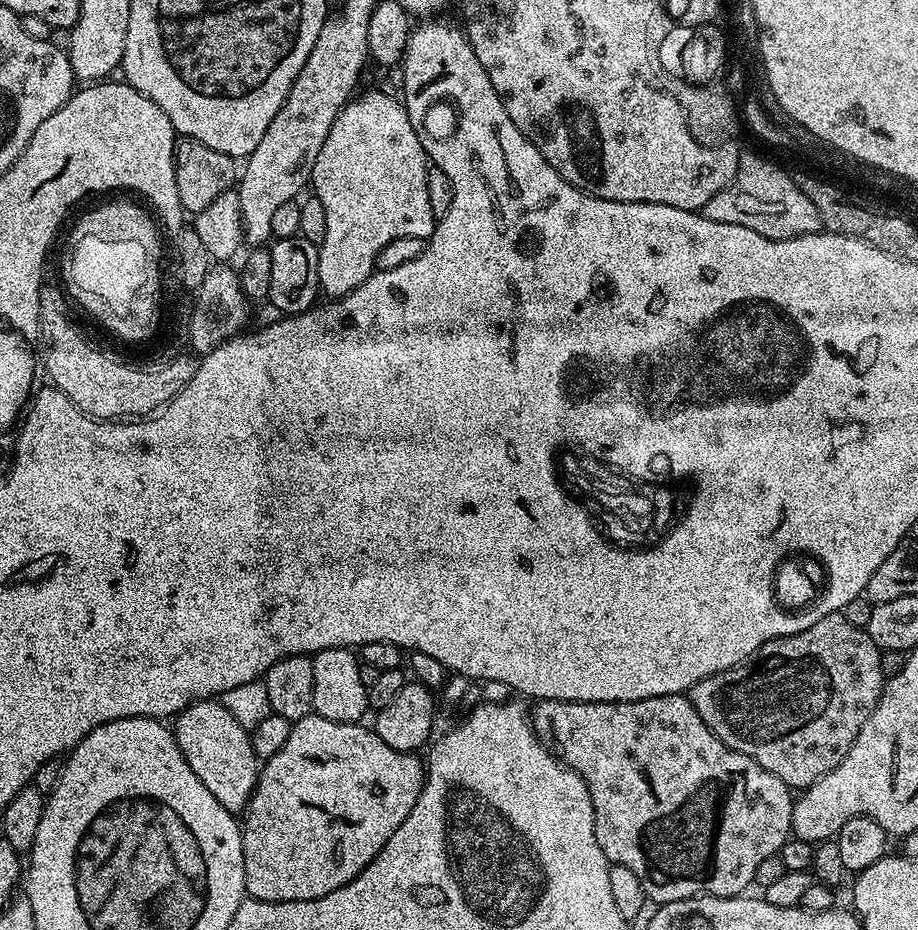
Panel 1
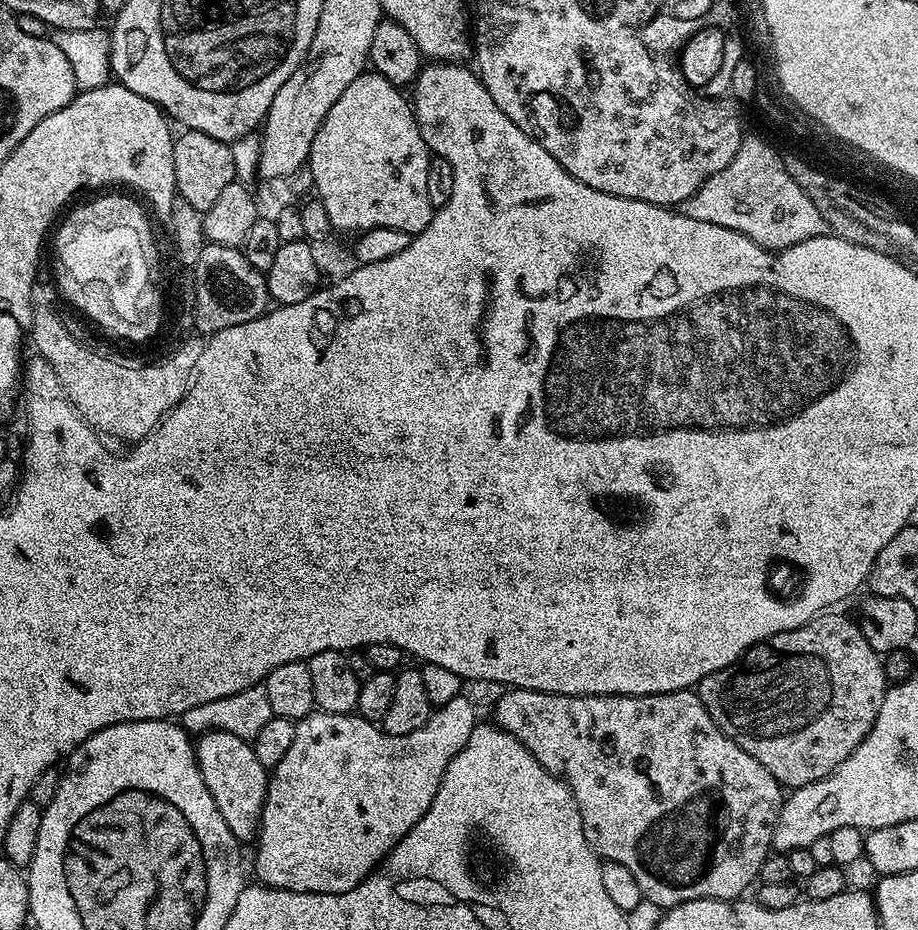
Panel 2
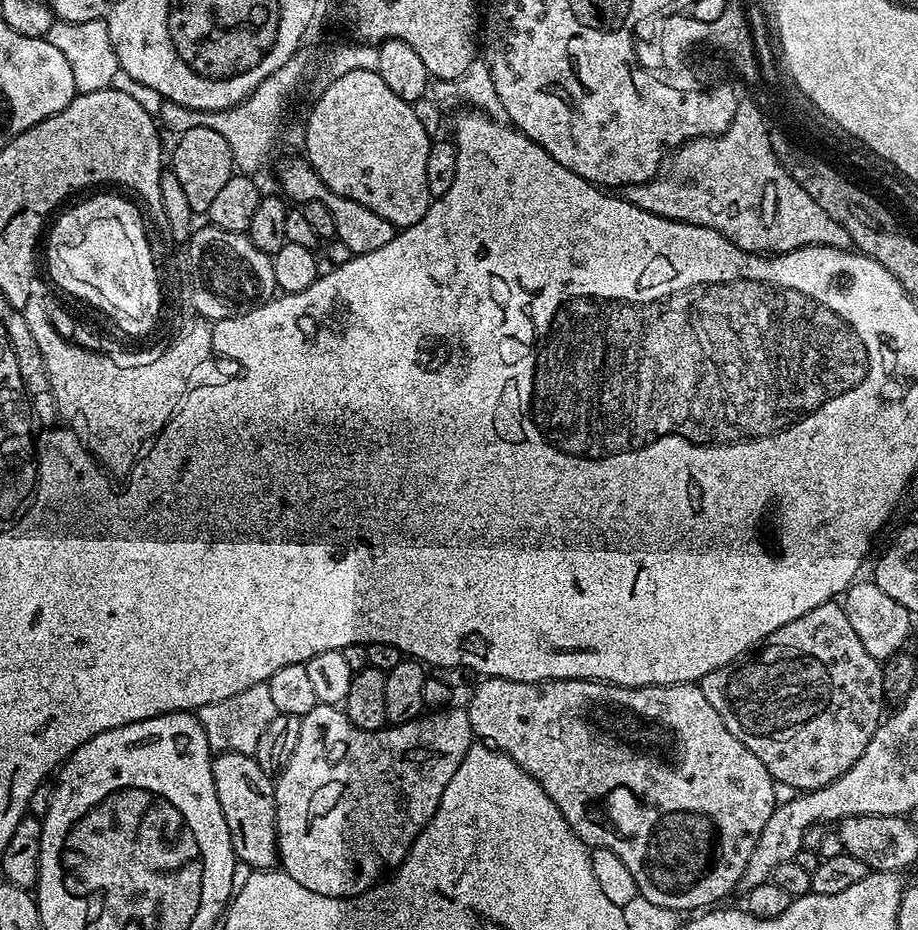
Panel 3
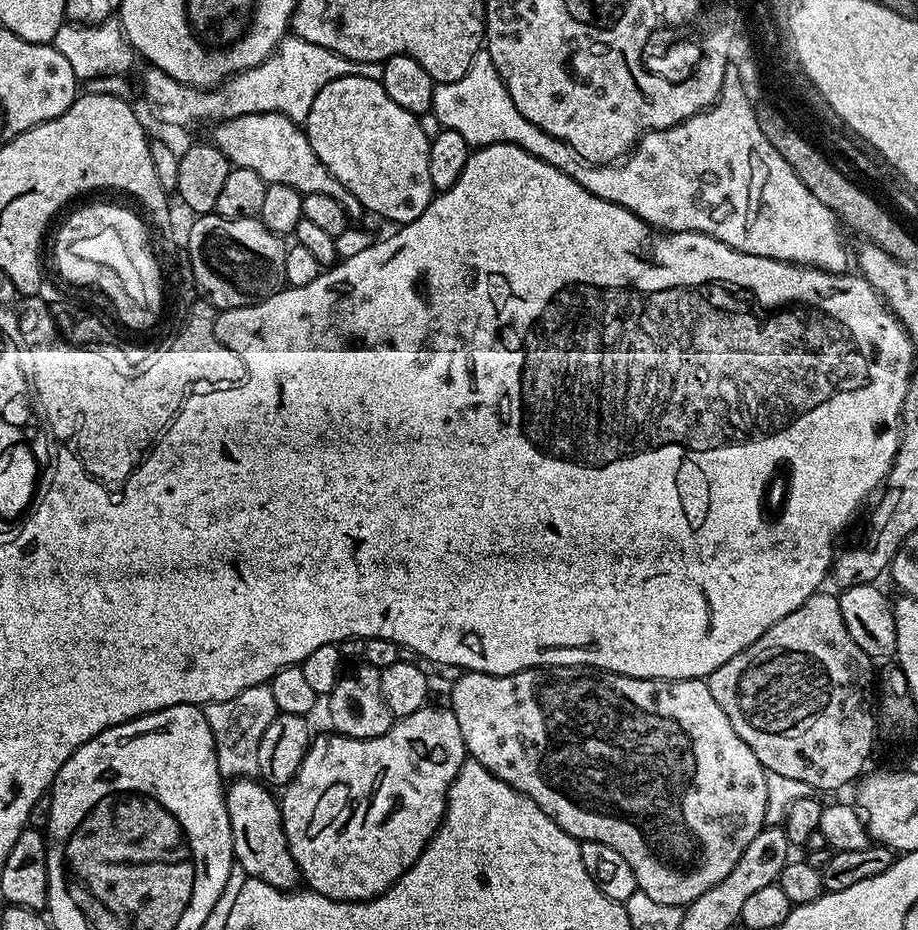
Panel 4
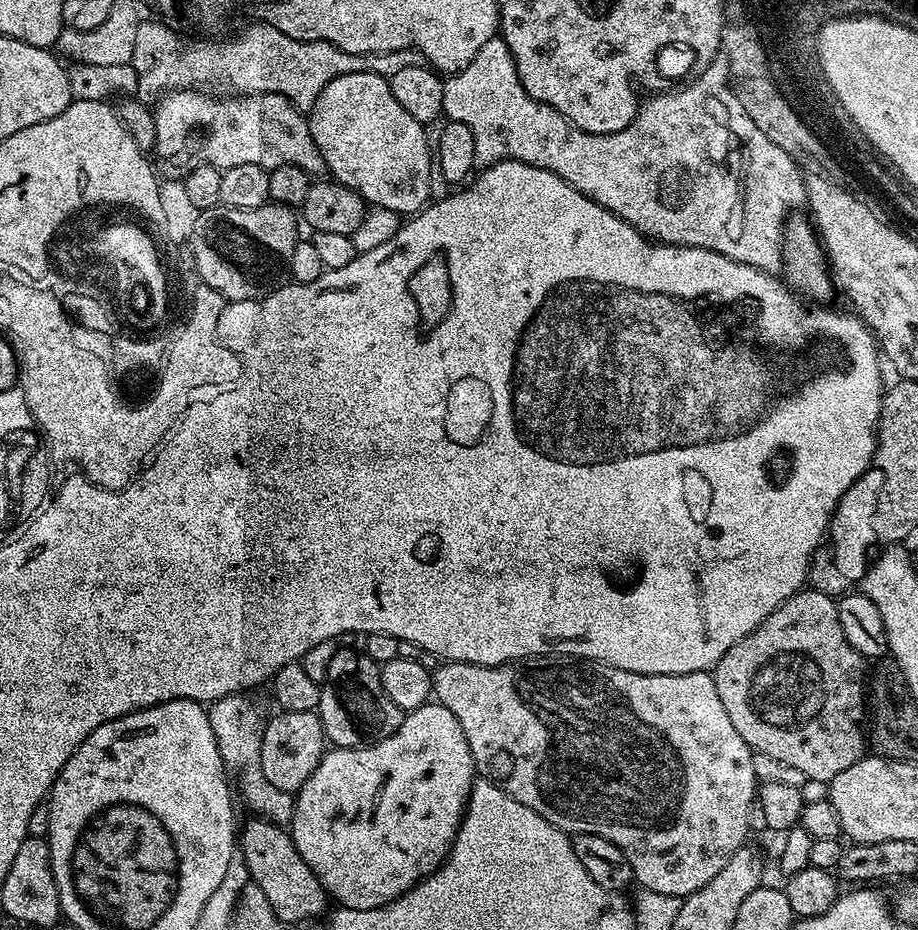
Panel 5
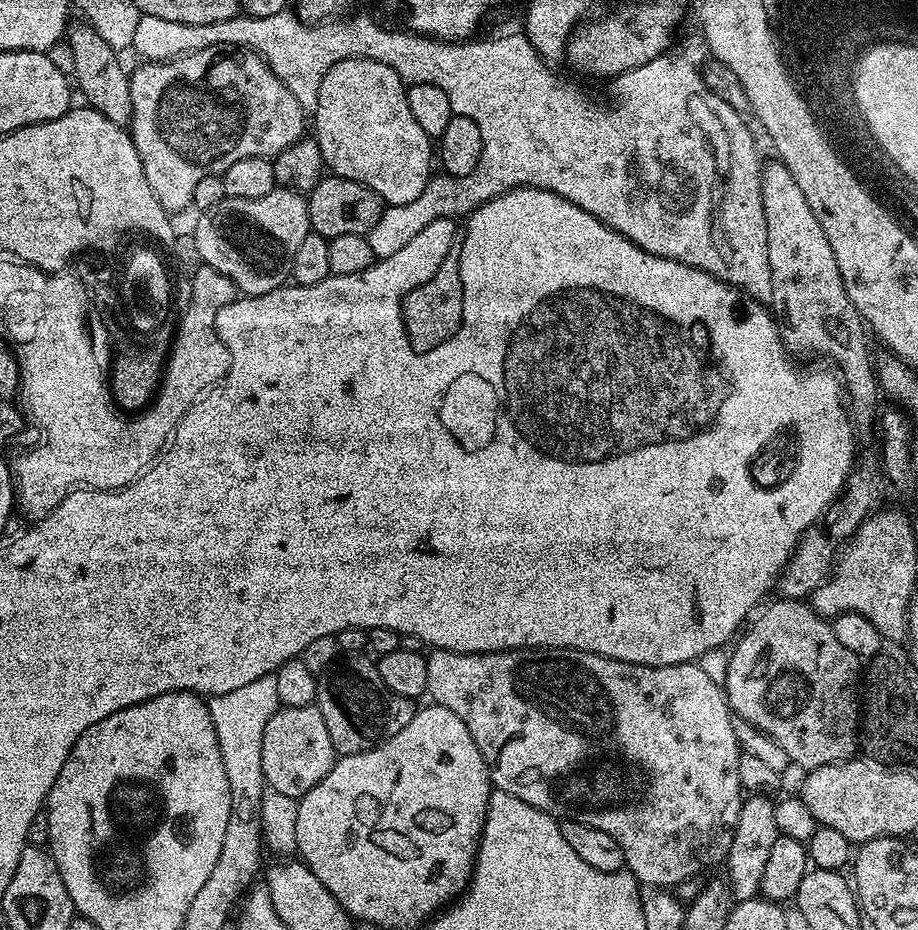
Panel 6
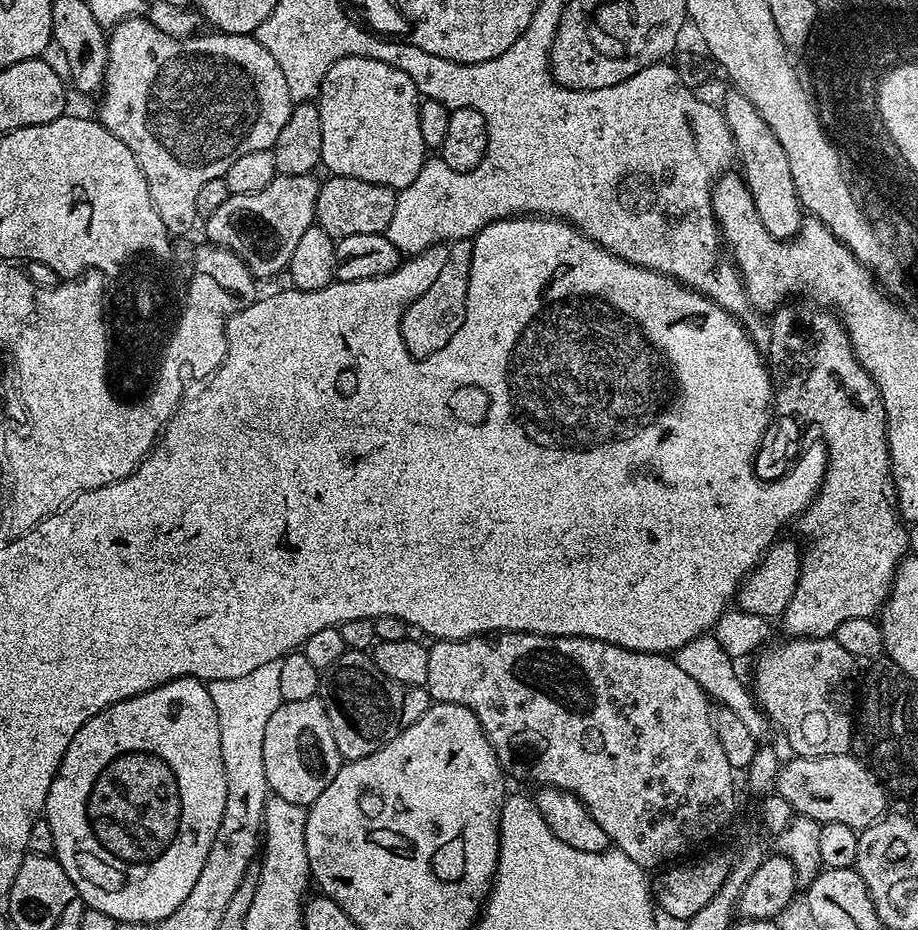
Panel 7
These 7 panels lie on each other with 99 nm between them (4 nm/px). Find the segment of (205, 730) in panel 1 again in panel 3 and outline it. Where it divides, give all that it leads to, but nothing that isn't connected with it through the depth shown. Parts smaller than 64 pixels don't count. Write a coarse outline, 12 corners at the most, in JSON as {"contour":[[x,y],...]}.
{"contour":[[255,756],[213,759],[241,864],[277,867],[276,785]]}

